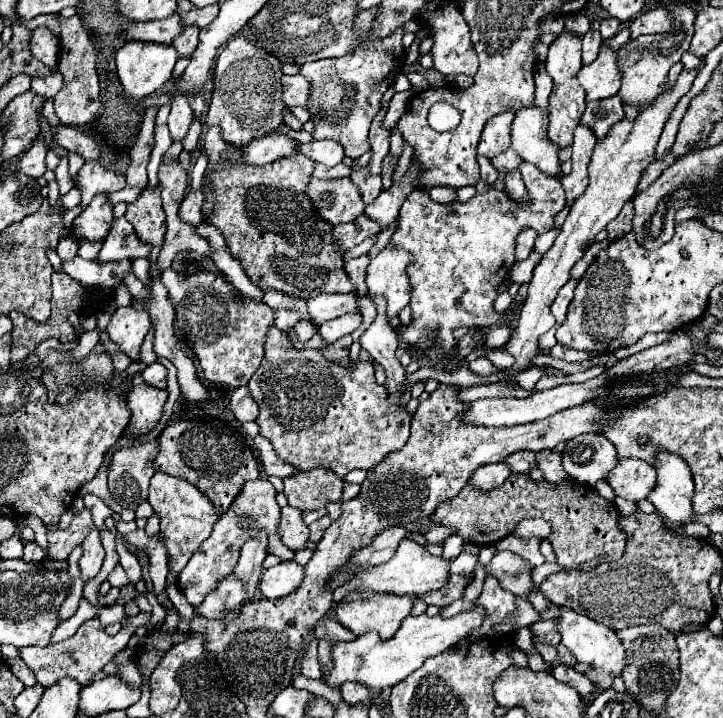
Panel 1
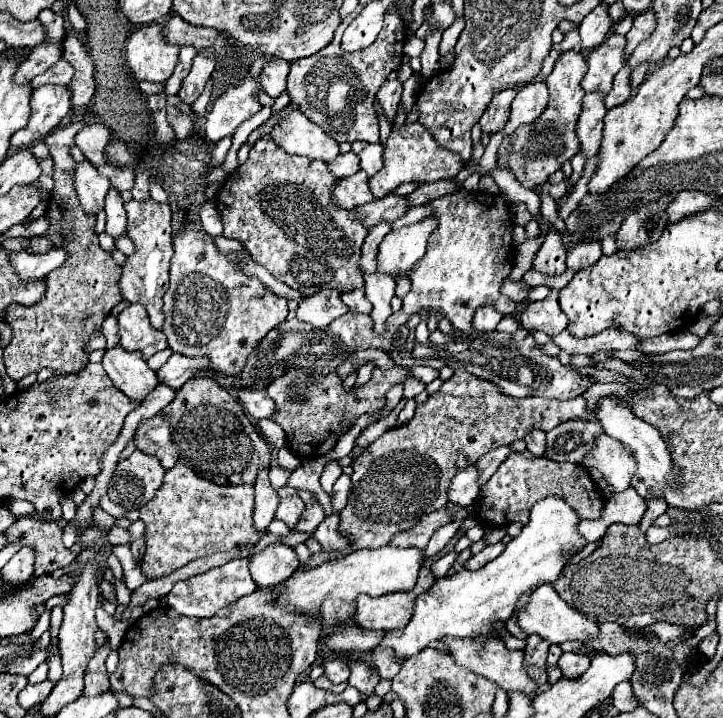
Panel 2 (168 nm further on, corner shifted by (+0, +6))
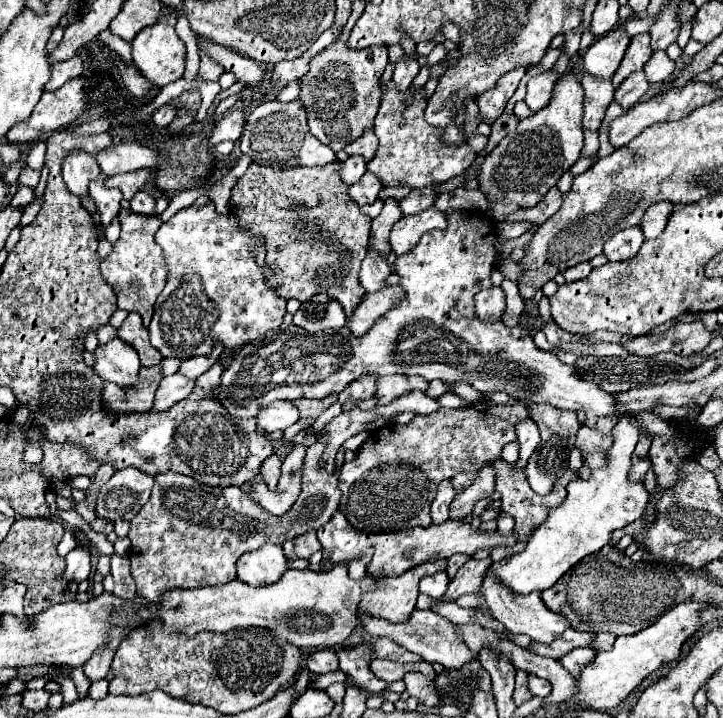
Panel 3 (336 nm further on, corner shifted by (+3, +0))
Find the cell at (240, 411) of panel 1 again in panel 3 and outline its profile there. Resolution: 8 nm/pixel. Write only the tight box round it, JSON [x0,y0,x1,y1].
[255,400,299,434]

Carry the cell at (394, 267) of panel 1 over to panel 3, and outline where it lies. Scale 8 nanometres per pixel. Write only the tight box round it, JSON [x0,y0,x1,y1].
[389,208,447,256]

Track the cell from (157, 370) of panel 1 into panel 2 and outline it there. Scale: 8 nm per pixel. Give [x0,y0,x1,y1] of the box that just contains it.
[156,354,210,390]

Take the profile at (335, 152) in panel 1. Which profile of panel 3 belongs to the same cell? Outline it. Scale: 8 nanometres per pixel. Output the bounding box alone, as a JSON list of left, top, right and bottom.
[241,100,335,168]

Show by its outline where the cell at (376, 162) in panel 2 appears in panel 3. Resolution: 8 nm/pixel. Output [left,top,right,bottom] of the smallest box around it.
[345,130,377,162]

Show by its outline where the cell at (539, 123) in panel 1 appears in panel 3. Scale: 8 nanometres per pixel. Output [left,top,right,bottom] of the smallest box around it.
[525,72,559,112]

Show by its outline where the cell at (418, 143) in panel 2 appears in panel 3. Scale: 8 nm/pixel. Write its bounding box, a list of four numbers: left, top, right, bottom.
[367,82,475,188]

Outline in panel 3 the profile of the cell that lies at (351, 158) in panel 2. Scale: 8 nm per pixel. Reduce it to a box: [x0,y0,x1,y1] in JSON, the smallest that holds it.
[339,156,367,184]

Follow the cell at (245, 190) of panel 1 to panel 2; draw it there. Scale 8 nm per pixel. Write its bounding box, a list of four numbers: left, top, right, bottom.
[214,138,368,296]

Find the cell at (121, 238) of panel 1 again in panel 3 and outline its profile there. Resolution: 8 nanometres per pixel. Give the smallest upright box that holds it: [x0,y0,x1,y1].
[89,174,121,226]

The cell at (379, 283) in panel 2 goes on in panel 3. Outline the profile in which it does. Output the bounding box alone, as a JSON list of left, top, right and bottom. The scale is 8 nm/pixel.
[359,254,391,292]

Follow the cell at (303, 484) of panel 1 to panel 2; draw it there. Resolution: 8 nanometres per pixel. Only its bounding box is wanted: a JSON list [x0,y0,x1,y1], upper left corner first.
[294,490,326,534]

